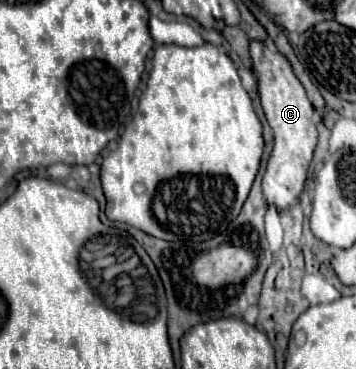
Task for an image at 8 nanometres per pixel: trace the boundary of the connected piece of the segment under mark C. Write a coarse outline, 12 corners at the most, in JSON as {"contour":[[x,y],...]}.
{"contour":[[253,41],[261,105],[275,135],[263,197],[299,203],[317,145],[315,109],[289,61]]}

